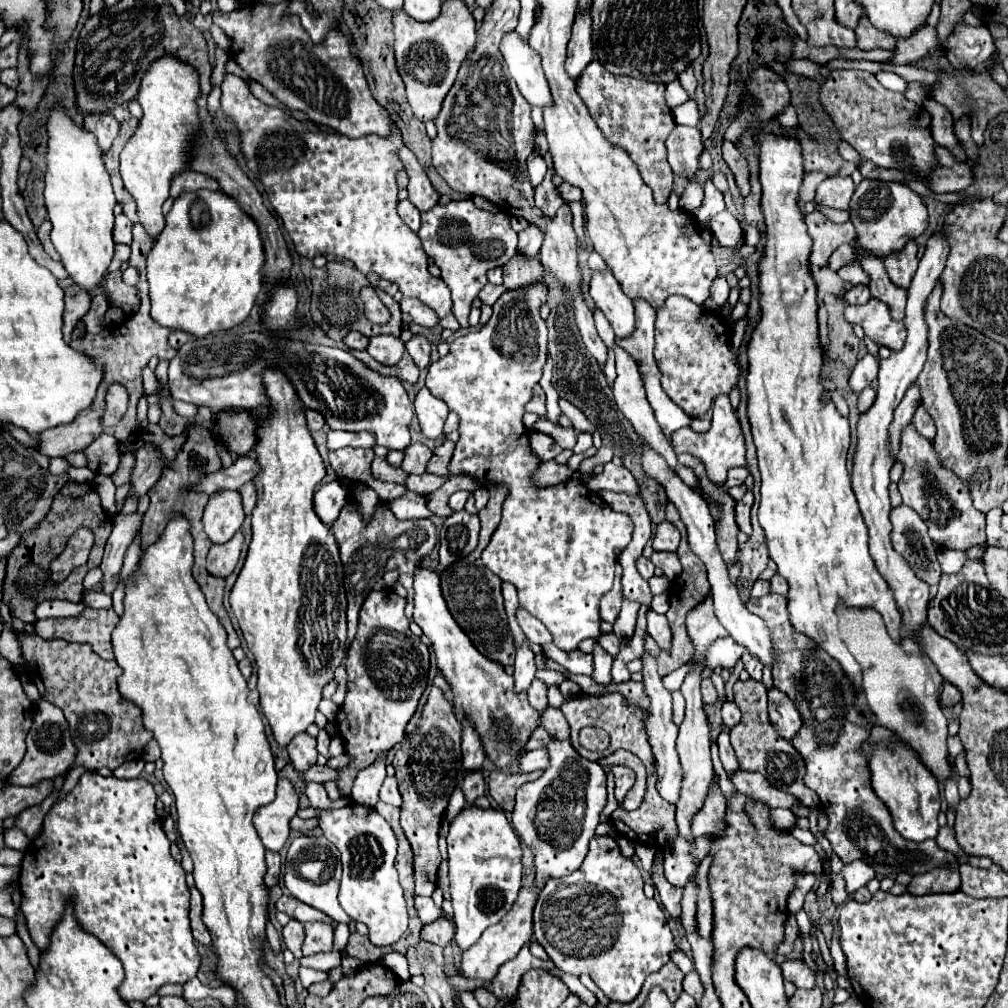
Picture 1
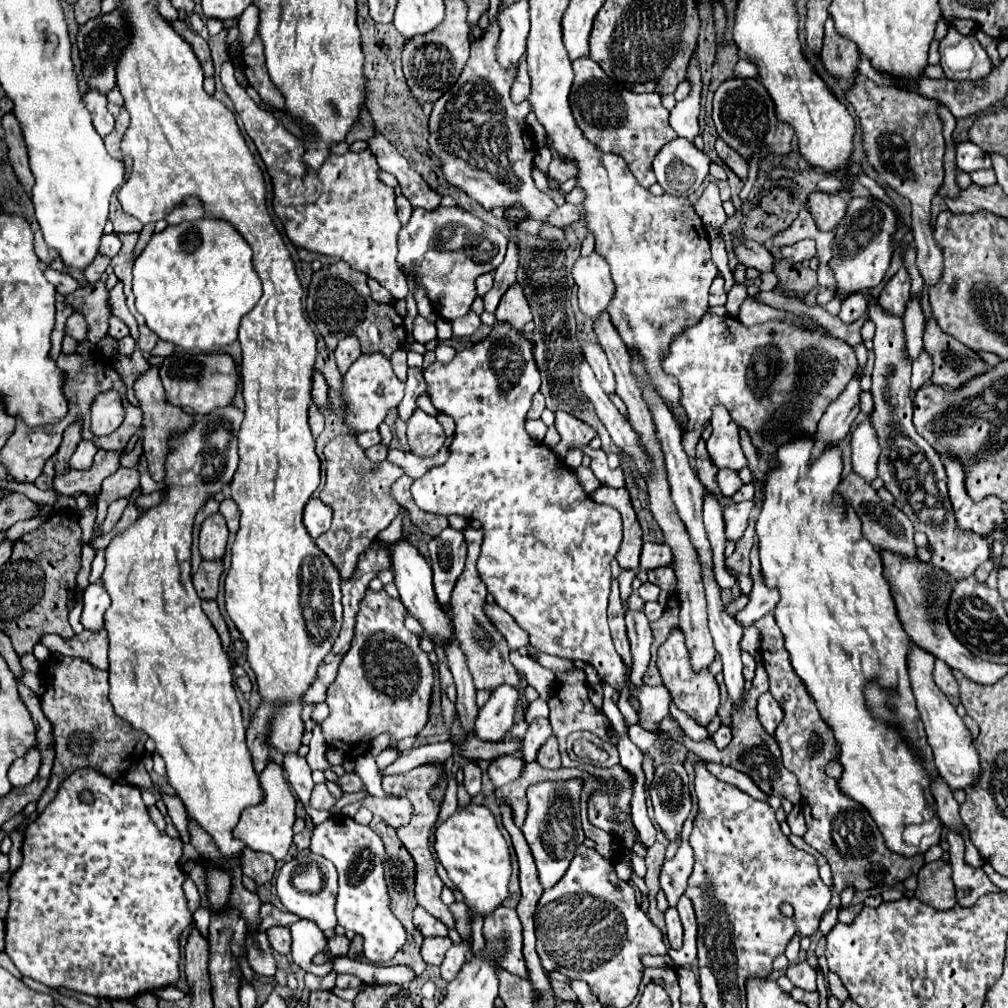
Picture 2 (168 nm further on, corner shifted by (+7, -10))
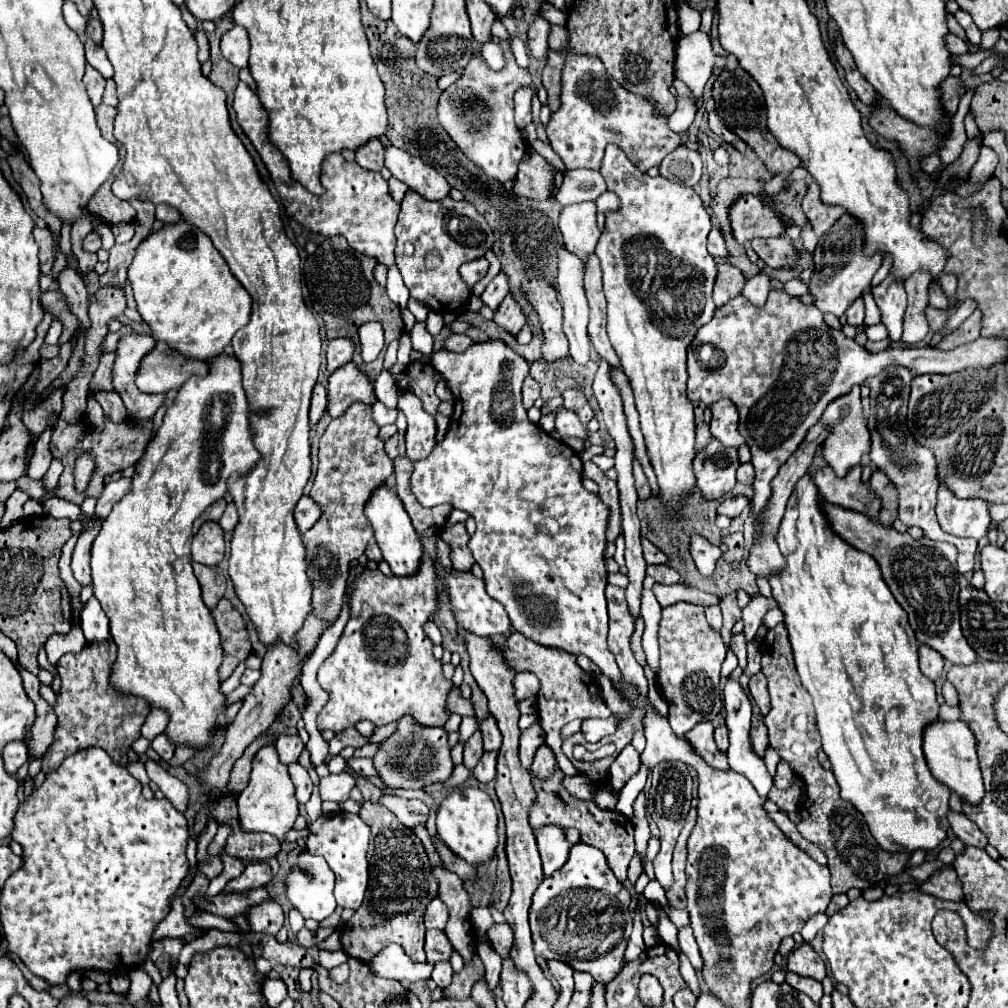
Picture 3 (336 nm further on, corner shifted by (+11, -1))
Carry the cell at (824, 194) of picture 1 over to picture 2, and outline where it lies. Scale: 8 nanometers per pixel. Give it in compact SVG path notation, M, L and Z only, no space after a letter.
M819 190L809 194L807 206L821 232L829 232L837 228L839 220L845 216L847 200L849 200L847 194L825 194Z

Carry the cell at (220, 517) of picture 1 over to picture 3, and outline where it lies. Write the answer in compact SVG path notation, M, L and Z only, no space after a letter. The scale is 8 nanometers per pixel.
M205 521L193 537L193 561L203 565L217 565L223 559L225 541L219 523Z

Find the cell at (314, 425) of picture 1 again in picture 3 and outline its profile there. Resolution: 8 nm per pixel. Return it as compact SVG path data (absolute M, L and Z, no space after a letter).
M317 383L313 389L313 397L311 397L311 413L309 413L311 427L317 425L317 421L323 417L325 409L327 409L327 393L325 393L325 387L321 383Z

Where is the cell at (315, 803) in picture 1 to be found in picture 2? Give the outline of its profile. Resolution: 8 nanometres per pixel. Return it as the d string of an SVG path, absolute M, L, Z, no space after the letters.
M317 784L311 796L311 806L319 808L319 810L331 810L335 806L335 798L331 796L331 792L327 790L327 784Z

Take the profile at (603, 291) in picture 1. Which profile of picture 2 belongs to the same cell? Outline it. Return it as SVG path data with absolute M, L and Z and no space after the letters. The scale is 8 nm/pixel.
M597 254L579 256L573 266L573 278L579 286L579 306L589 316L595 318L607 308L613 296L613 282L609 276L609 264Z

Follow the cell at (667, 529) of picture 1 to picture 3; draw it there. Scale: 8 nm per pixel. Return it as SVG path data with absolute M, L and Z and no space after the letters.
M641 539L641 543L643 543L643 557L647 563L667 563L667 555L653 543L649 543L649 539Z

